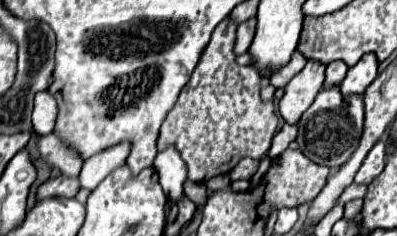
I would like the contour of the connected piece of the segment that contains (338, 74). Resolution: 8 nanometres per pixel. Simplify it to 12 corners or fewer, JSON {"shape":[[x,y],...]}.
{"shape":[[340,61],[326,65],[324,87],[336,87],[346,77]]}

